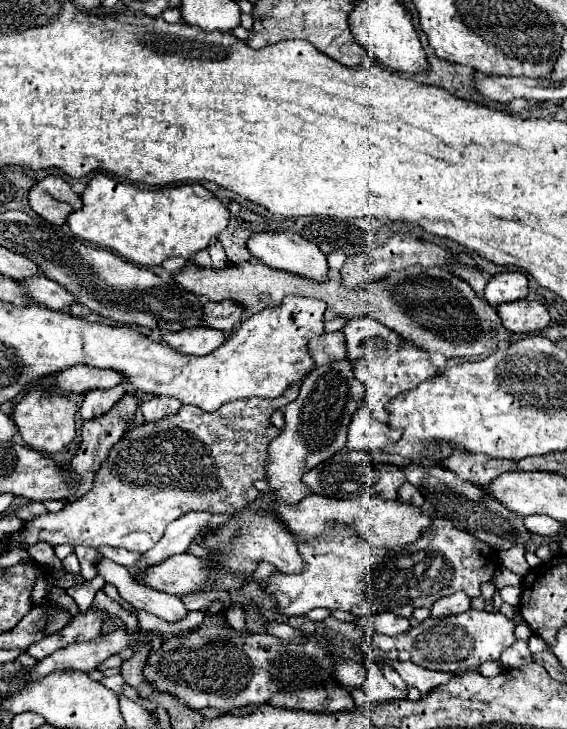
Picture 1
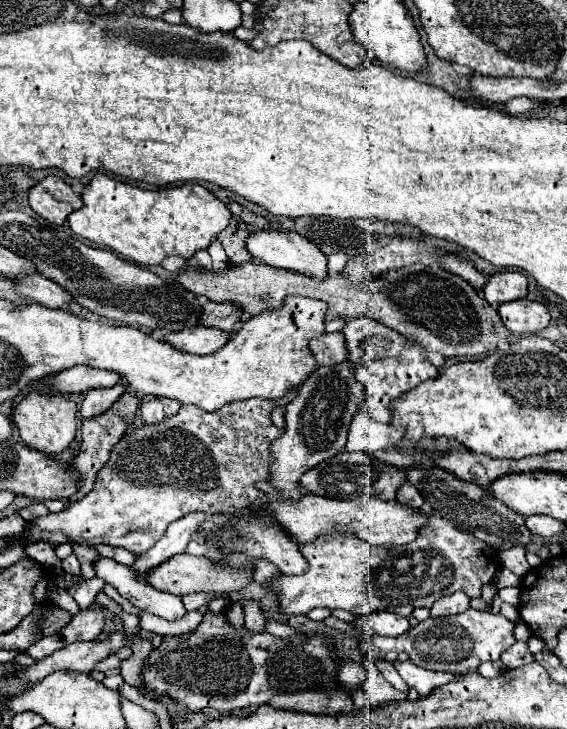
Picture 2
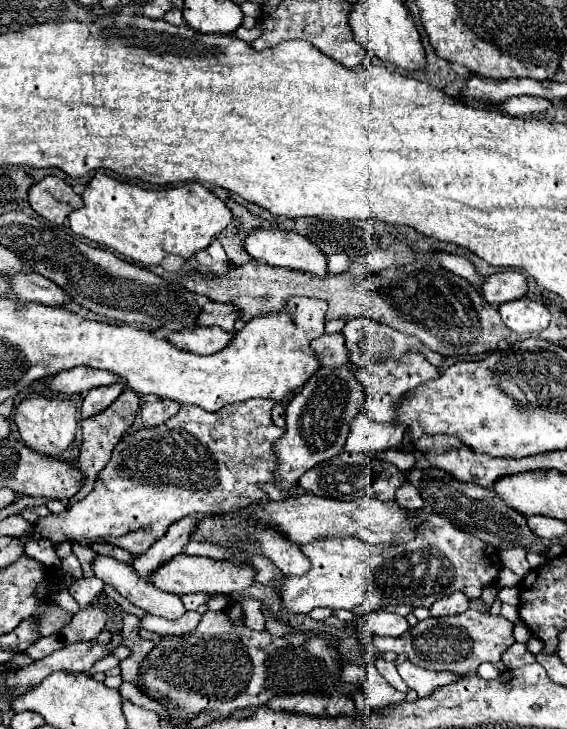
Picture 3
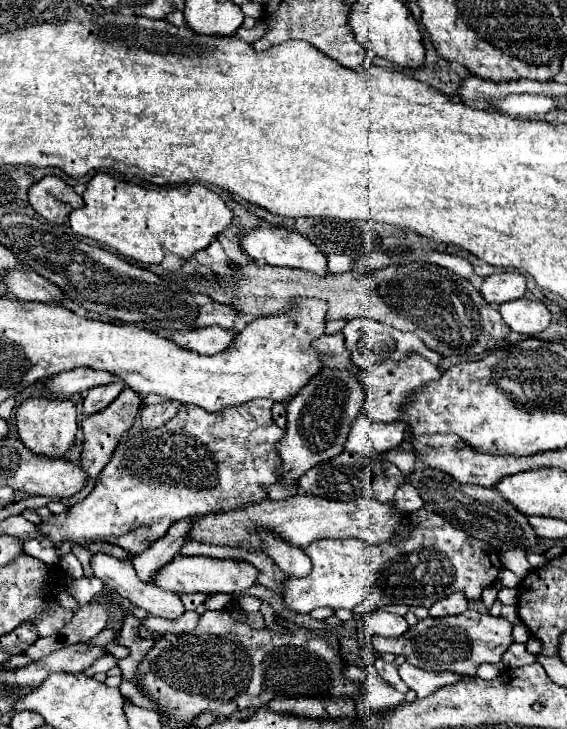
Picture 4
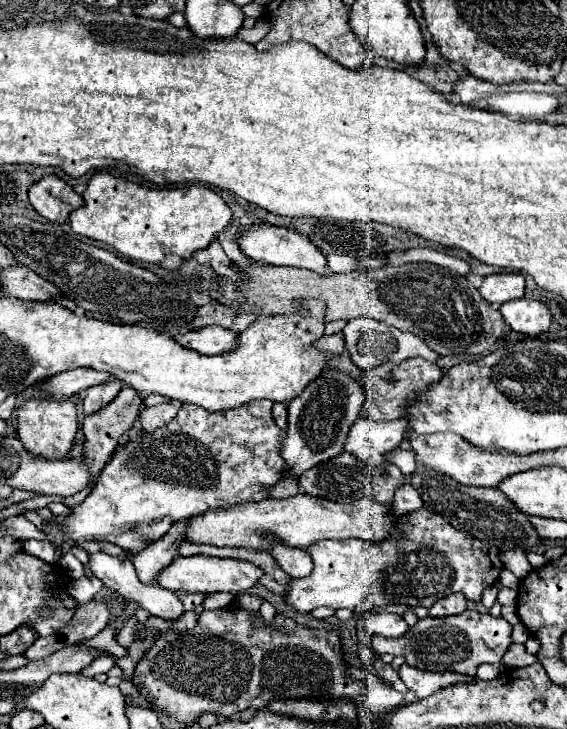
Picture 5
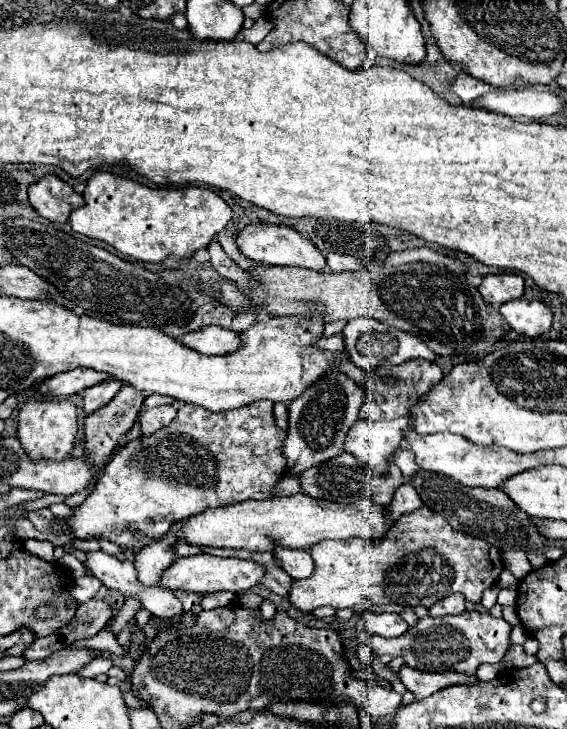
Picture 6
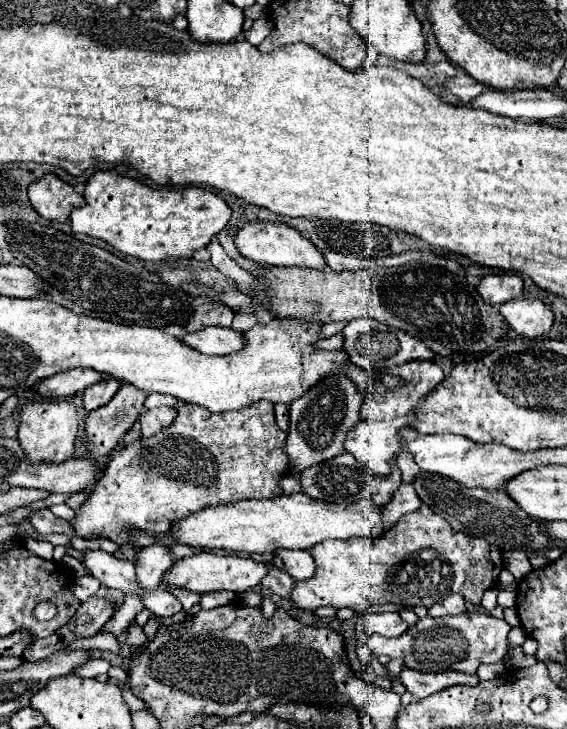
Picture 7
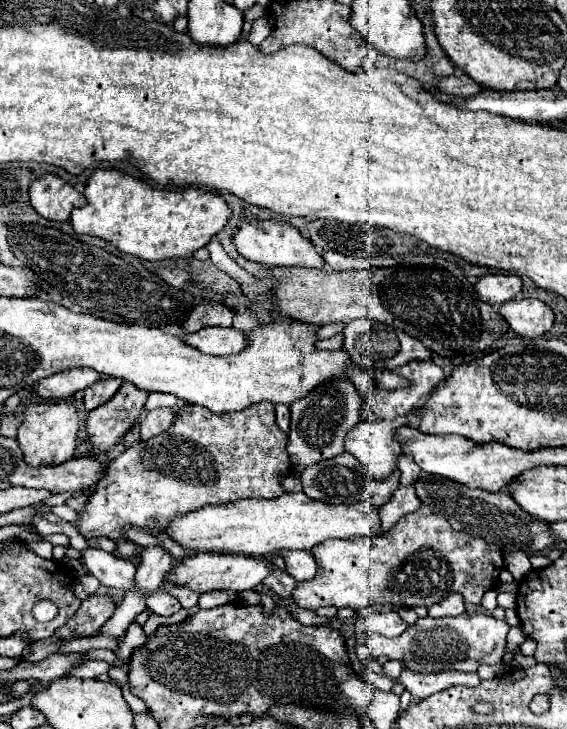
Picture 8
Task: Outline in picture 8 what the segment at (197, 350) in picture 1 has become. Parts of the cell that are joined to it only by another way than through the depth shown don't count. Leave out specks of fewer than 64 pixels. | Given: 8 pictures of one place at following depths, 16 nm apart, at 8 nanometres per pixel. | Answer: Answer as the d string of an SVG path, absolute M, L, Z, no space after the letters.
M220 326L184 334L182 340L192 348L212 356L228 356L246 348L244 332L238 332L234 328L220 328Z

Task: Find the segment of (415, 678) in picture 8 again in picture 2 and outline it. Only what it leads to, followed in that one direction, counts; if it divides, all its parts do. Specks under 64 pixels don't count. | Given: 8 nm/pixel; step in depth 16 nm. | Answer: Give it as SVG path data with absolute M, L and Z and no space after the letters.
M392 662L394 668L398 670L398 674L402 676L402 680L410 686L416 688L420 692L420 696L428 696L434 688L448 684L450 680L454 680L454 674L450 672L432 672L432 670L424 670L416 664L408 662Z

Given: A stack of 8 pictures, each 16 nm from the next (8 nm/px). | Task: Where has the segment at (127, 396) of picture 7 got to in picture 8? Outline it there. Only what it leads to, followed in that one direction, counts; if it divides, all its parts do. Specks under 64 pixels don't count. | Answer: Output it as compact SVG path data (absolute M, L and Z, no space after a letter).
M124 382L108 404L88 414L86 430L88 440L92 444L90 454L96 460L106 460L104 454L134 426L136 418L144 408L146 398L148 392L136 390L132 384Z

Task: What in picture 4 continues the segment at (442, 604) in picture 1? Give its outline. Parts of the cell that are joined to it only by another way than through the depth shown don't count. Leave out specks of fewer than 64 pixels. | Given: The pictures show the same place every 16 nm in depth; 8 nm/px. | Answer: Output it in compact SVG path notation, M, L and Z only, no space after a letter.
M456 592L452 596L436 600L436 604L432 604L430 608L430 616L434 618L452 616L452 614L462 614L464 610L468 610L468 598L462 592Z

